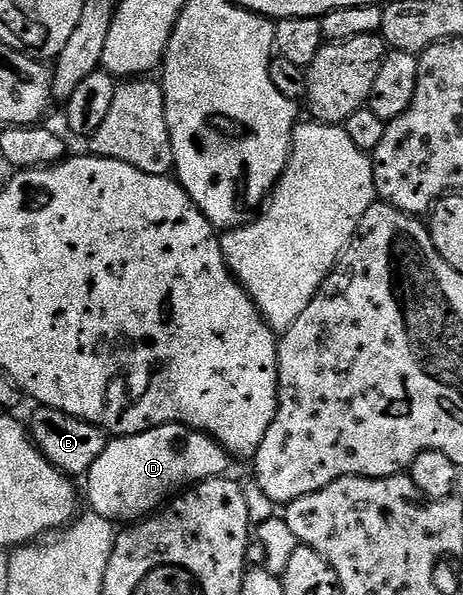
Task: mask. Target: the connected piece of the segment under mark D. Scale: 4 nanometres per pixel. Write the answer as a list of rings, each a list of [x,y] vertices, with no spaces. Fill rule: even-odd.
[[[174,422],[159,428],[151,428],[142,434],[114,437],[106,441],[99,460],[95,460],[87,475],[89,502],[93,505],[90,506],[92,513],[108,518],[114,524],[132,524],[152,515],[166,499],[176,495],[182,488],[208,478],[222,477],[228,471],[225,469],[228,468],[229,462],[231,463],[230,455],[225,453],[224,448],[211,435]]]

